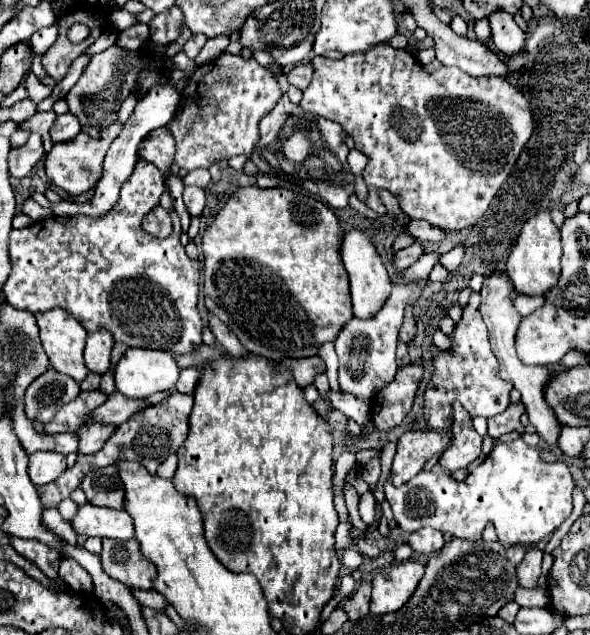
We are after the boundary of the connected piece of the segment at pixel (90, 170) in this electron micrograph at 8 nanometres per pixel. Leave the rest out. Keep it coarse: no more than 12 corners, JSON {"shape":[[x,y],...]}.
{"shape":[[122,124],[78,134],[46,154],[50,182],[74,196],[102,176]]}

